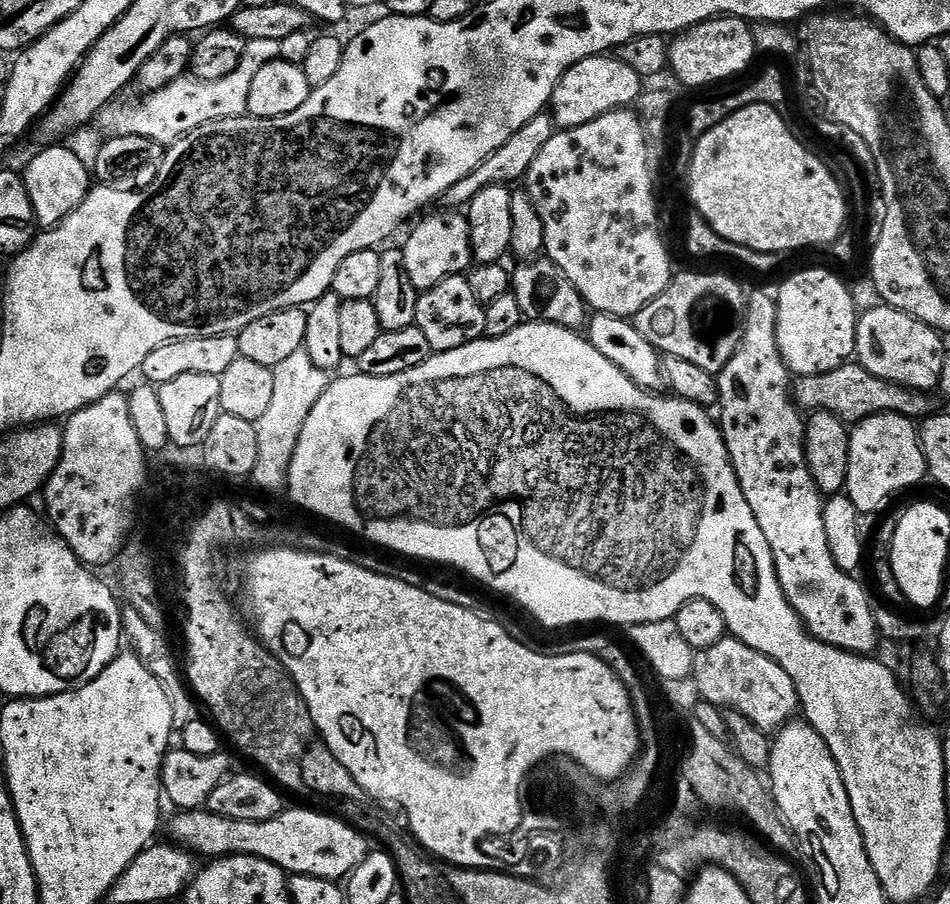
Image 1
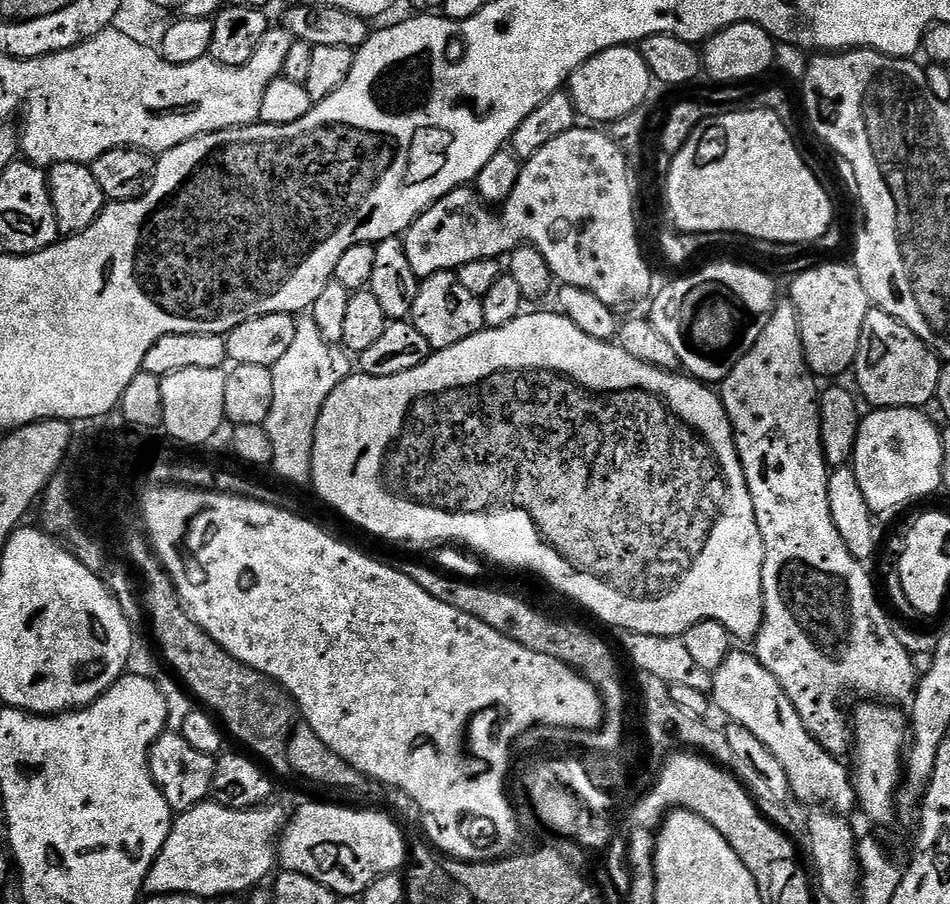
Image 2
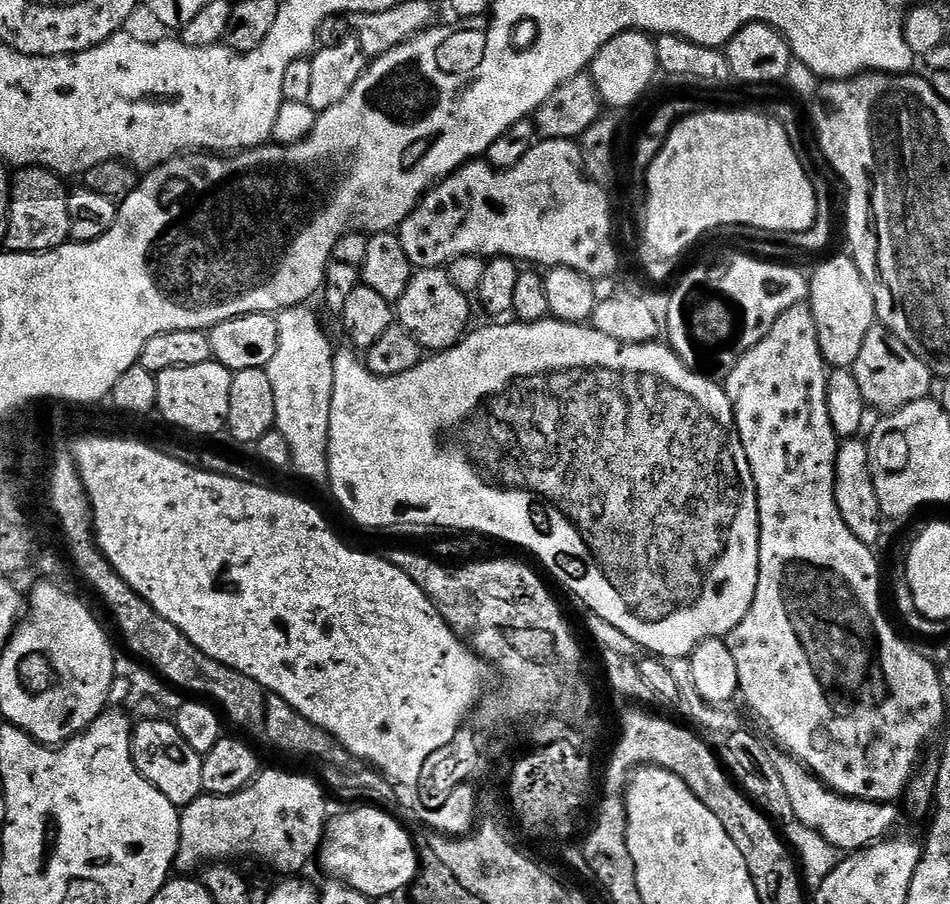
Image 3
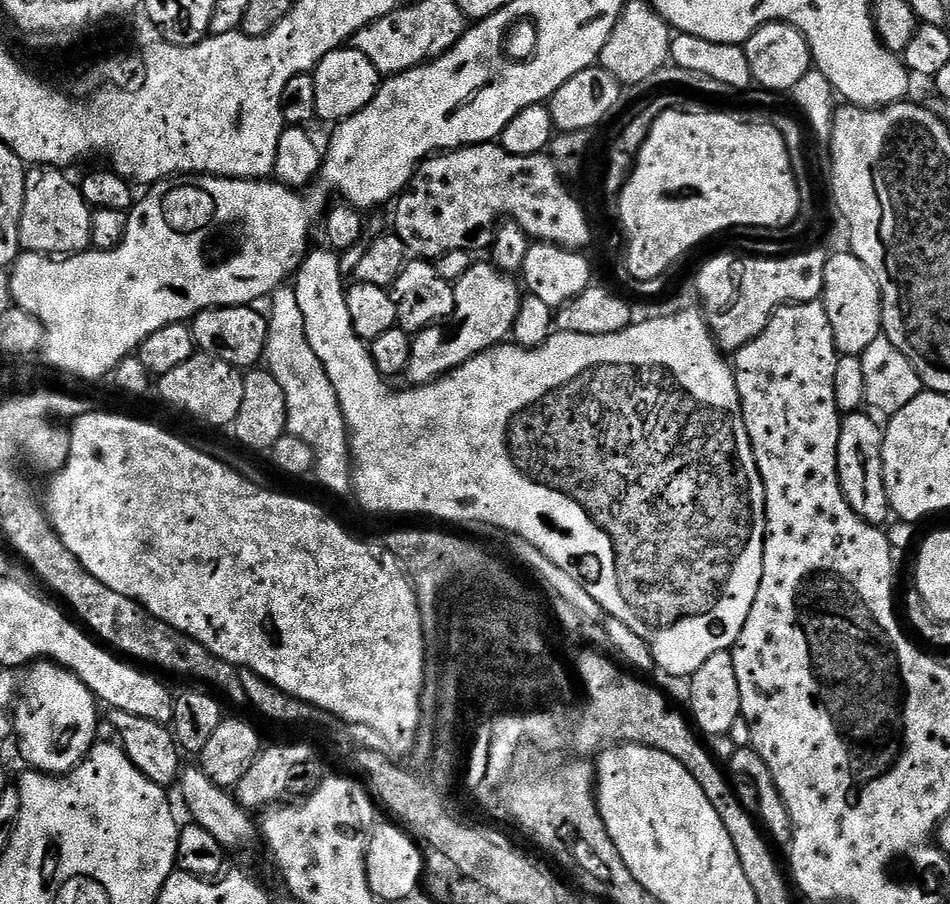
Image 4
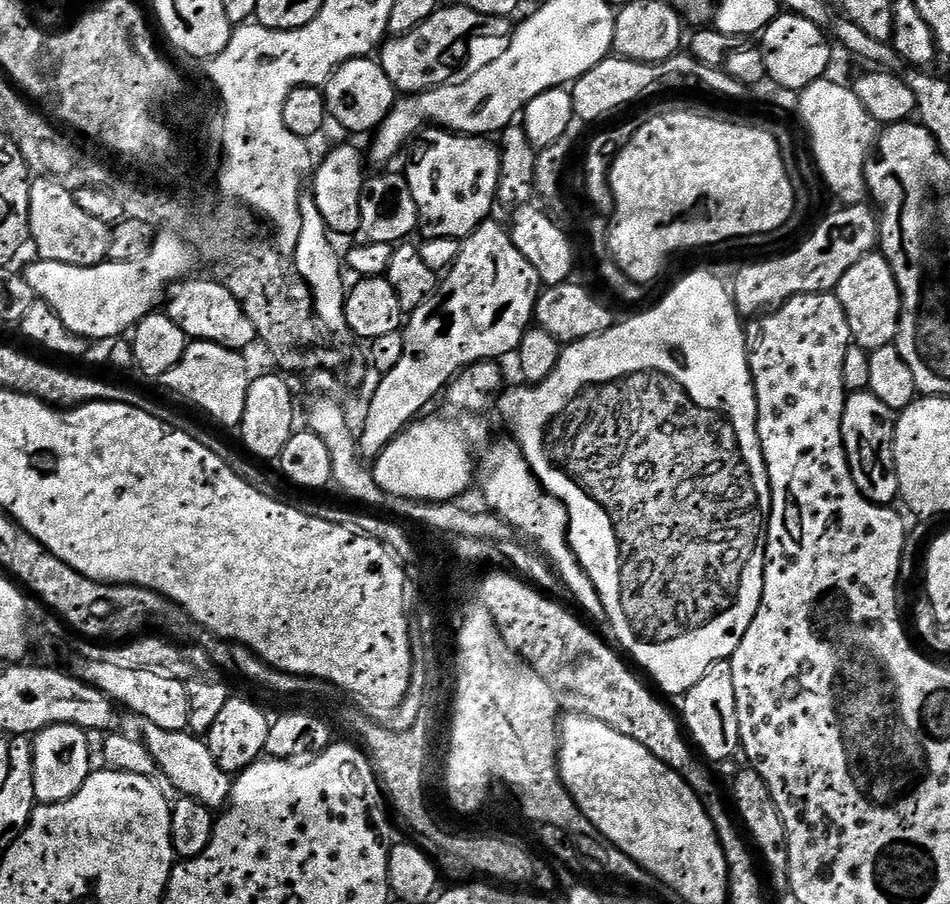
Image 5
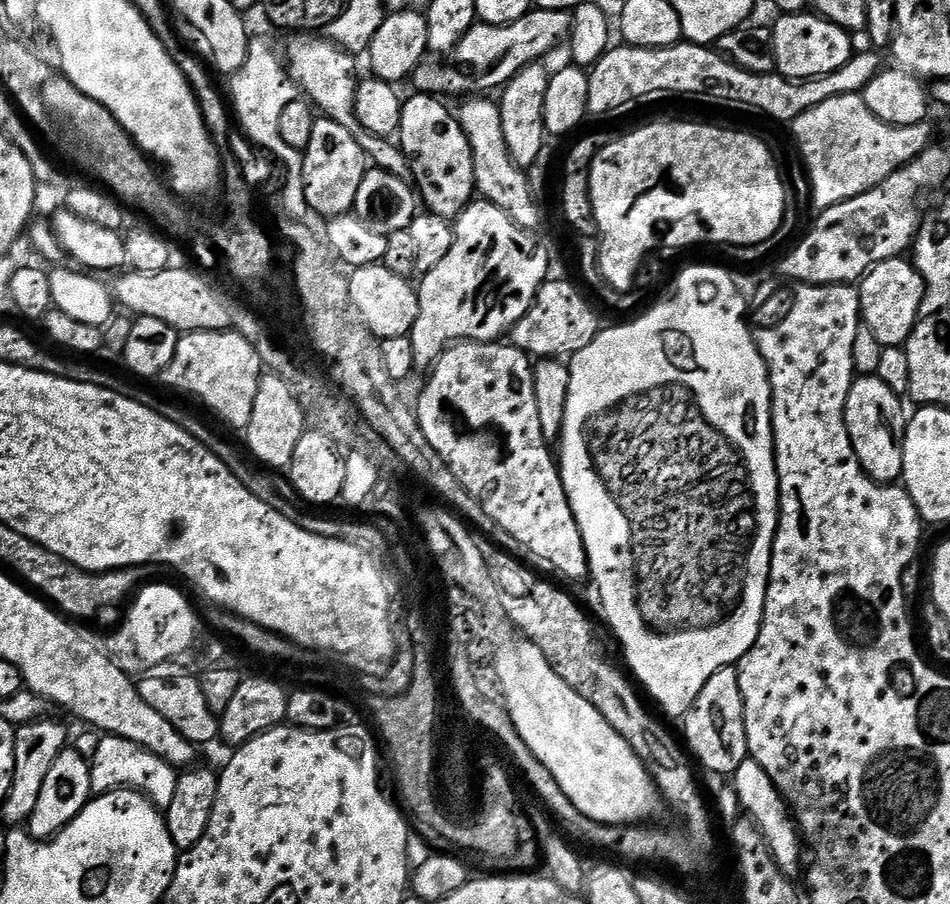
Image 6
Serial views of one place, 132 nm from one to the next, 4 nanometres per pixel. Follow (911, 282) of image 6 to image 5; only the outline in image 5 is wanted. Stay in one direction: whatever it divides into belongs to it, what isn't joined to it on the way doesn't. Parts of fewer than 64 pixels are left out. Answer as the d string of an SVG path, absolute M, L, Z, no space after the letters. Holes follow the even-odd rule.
M869 254L858 258L858 262L854 262L846 274L842 274L834 294L838 302L842 302L842 310L846 310L846 322L850 322L855 347L865 348L871 354L882 346L896 343L902 298L896 275L884 256Z

